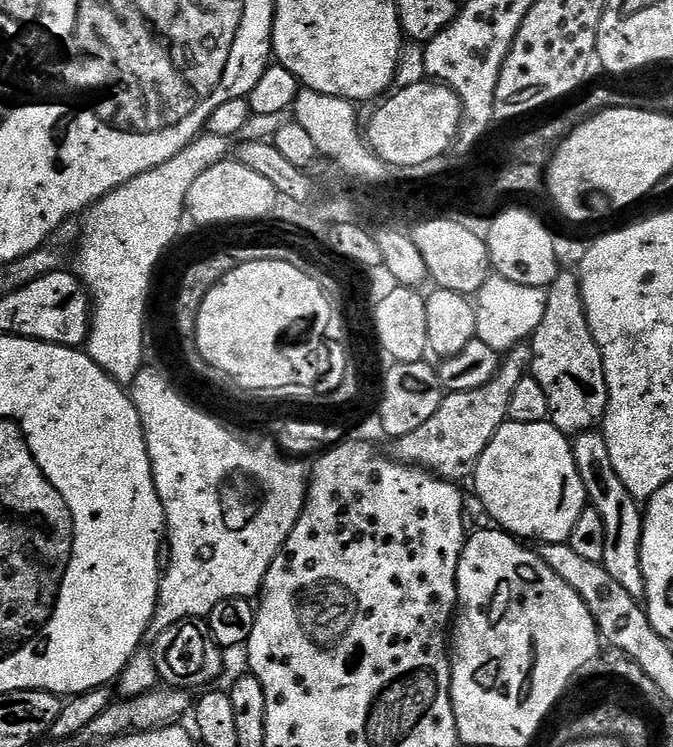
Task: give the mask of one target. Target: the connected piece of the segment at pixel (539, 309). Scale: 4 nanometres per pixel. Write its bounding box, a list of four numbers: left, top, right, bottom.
[474,274,547,354]

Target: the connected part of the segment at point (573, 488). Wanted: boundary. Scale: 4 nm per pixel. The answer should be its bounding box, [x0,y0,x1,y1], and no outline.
[474,420,589,544]

